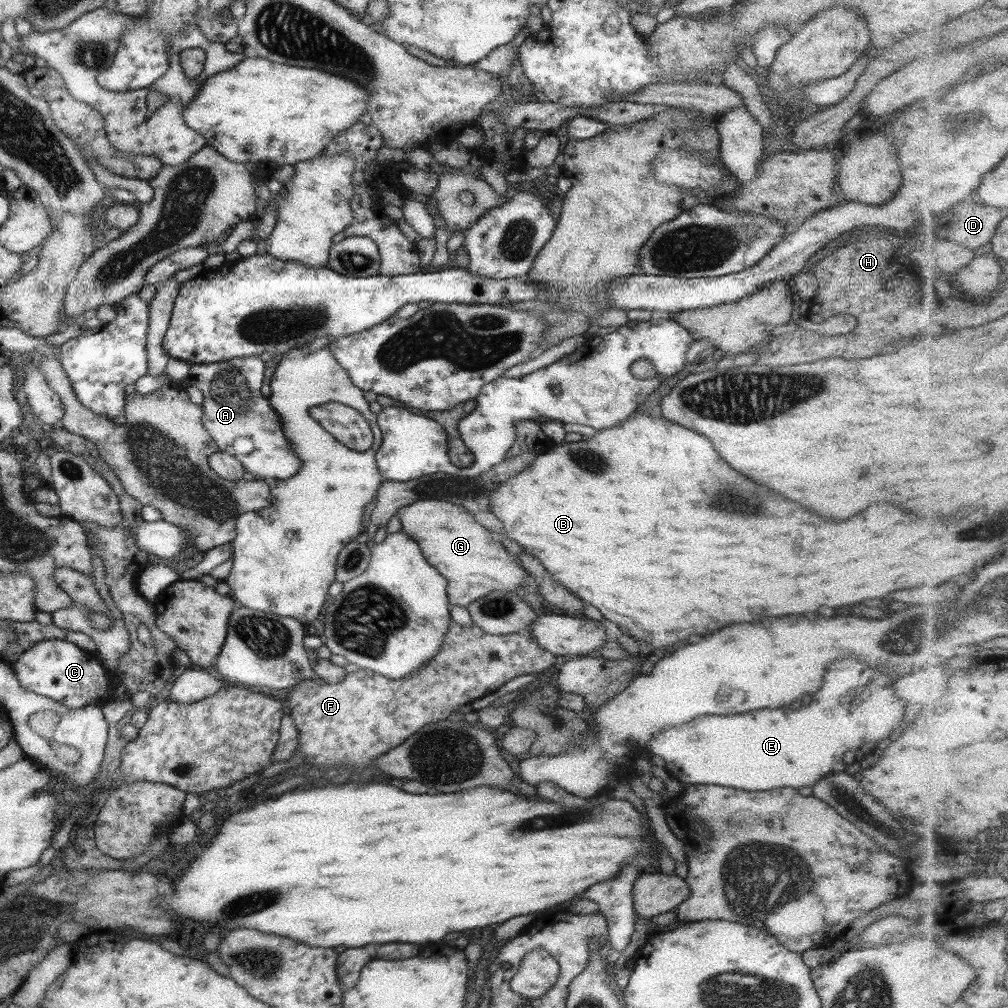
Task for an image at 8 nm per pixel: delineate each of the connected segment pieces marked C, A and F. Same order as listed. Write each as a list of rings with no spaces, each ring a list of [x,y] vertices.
[[[59,638],[36,642],[11,663],[11,669],[23,691],[49,698],[69,710],[83,708],[89,704],[101,706],[111,695],[109,680],[105,676],[106,668],[95,660],[94,654]]]
[[[257,356],[193,364],[187,372],[191,386],[203,393],[201,422],[220,452],[233,456],[253,476],[287,480],[297,474],[300,459],[283,435],[281,419],[261,395],[263,365]]]
[[[451,620],[437,654],[403,678],[393,680],[371,670],[357,669],[346,673],[343,680],[335,684],[317,684],[314,678],[311,678],[294,685],[286,696],[289,716],[293,720],[295,730],[299,732],[295,753],[303,753],[302,765],[305,764],[309,768],[343,764],[363,770],[370,766],[371,758],[377,758],[389,749],[399,746],[426,724],[447,718],[451,712],[456,712],[459,706],[465,706],[477,698],[495,692],[515,676],[541,672],[553,662],[555,655],[539,647],[526,630],[523,633],[492,635],[483,632],[475,624],[463,627]]]

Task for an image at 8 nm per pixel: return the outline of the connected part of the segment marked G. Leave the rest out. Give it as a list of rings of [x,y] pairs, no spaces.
[[[425,499],[401,506],[395,515],[400,522],[400,530],[417,543],[427,564],[430,564],[446,580],[446,598],[451,606],[466,607],[469,603],[495,590],[515,593],[517,586],[521,586],[523,580],[529,576],[521,565],[517,565],[517,559],[507,554],[501,544],[493,542],[491,533],[486,527],[479,526],[473,515],[463,507],[441,500]]]

